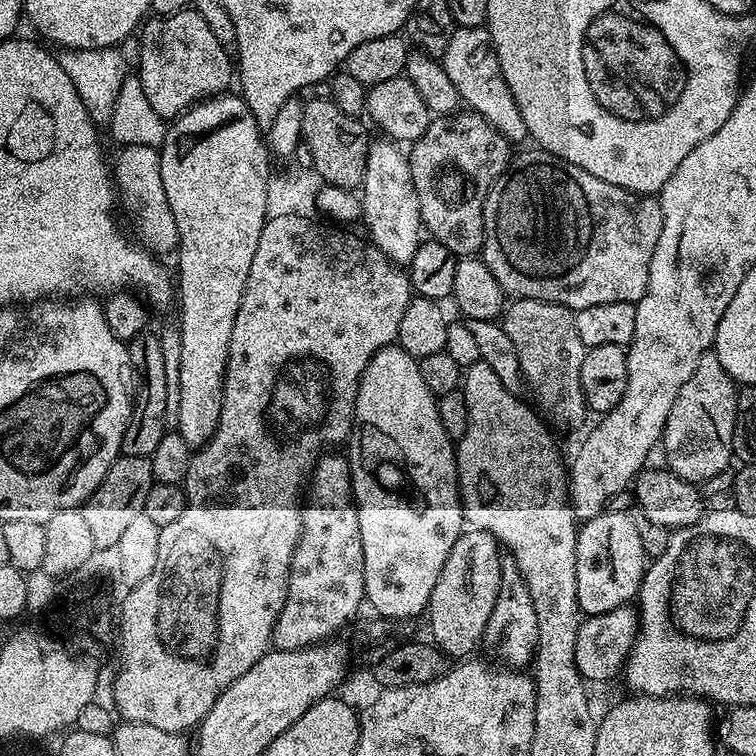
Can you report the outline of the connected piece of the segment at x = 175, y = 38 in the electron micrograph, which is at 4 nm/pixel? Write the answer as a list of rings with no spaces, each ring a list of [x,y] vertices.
[[[194,10],[175,12],[169,16],[153,15],[143,21],[138,32],[139,36],[140,69],[138,69],[138,75],[142,82],[142,90],[146,90],[146,98],[150,101],[150,106],[154,106],[154,111],[164,121],[171,122],[193,104],[199,104],[209,96],[218,96],[229,91],[228,83],[231,80],[233,83],[234,80],[233,57],[222,46],[222,42],[214,38],[210,26],[206,26],[206,21]]]

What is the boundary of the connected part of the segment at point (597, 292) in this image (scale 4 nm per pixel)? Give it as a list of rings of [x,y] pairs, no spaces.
[[[543,150],[524,152],[515,157],[507,170],[499,176],[492,187],[487,189],[482,204],[482,231],[484,247],[482,259],[484,265],[498,278],[498,286],[502,286],[505,297],[518,300],[541,300],[551,304],[560,304],[563,308],[585,308],[586,306],[602,306],[602,302],[630,302],[635,304],[641,300],[648,289],[650,278],[650,258],[654,258],[654,250],[658,246],[658,238],[662,234],[662,206],[659,199],[652,194],[631,192],[622,186],[614,186],[610,182],[602,182],[602,178],[594,178],[594,174],[586,174],[582,166],[574,166],[565,160],[559,160],[554,154]]]

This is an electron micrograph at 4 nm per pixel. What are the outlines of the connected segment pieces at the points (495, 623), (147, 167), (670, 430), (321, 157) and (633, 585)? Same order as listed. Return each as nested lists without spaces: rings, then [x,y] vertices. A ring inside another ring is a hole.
[[[504,558],[500,561],[500,589],[498,602],[494,602],[494,610],[490,614],[490,622],[486,622],[486,630],[482,641],[483,647],[489,648],[497,656],[499,663],[509,670],[524,670],[533,663],[538,642],[538,614],[534,614],[534,602],[530,598],[530,590],[518,570],[515,560]]]
[[[127,144],[121,150],[116,160],[114,160],[113,175],[114,183],[121,199],[128,204],[129,208],[136,214],[138,222],[138,235],[141,245],[153,255],[163,256],[162,254],[172,255],[179,249],[180,235],[178,234],[177,222],[174,214],[170,213],[170,204],[167,201],[166,190],[163,189],[161,176],[160,153],[153,145],[138,146],[137,144]]]
[[[714,354],[701,358],[694,374],[690,374],[686,386],[682,386],[682,390],[678,390],[678,398],[674,398],[670,418],[664,427],[662,452],[664,448],[664,456],[668,459],[666,467],[669,472],[673,472],[674,475],[686,482],[700,486],[710,478],[729,471],[730,465],[728,463],[733,463],[734,460],[732,439],[734,438],[734,426],[736,425],[737,395],[738,385],[730,374],[726,374],[722,362],[718,362],[718,358]]]
[[[312,98],[305,103],[302,114],[303,141],[310,146],[312,168],[321,176],[324,184],[349,190],[359,189],[363,185],[370,135],[360,123],[357,117],[338,110],[331,99]]]
[[[599,512],[594,518],[583,521],[576,533],[576,565],[578,566],[578,606],[585,617],[606,614],[615,608],[623,608],[628,600],[640,591],[646,571],[646,557],[638,526],[627,512]]]

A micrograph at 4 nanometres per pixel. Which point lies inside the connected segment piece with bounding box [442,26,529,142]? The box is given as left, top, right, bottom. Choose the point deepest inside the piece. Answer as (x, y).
(470, 61)

